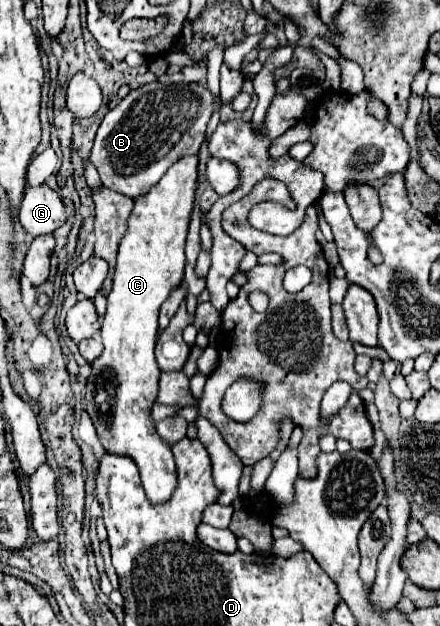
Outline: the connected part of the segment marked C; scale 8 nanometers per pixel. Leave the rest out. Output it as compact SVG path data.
M185 156L183 160L177 160L163 174L163 178L151 188L149 194L135 198L135 206L129 216L129 230L119 246L113 290L107 296L107 314L105 314L103 326L101 326L105 350L93 362L93 370L87 380L87 394L85 394L87 414L99 434L99 440L101 440L105 452L123 454L123 456L133 458L133 462L139 468L147 498L153 504L167 502L177 486L177 470L175 470L175 460L173 460L171 448L157 434L155 422L151 416L151 404L157 400L159 374L161 374L153 350L155 350L155 342L157 342L159 306L167 300L169 292L183 282L185 240L187 240L187 228L191 222L191 214L195 208L197 166L199 166L199 156Z

